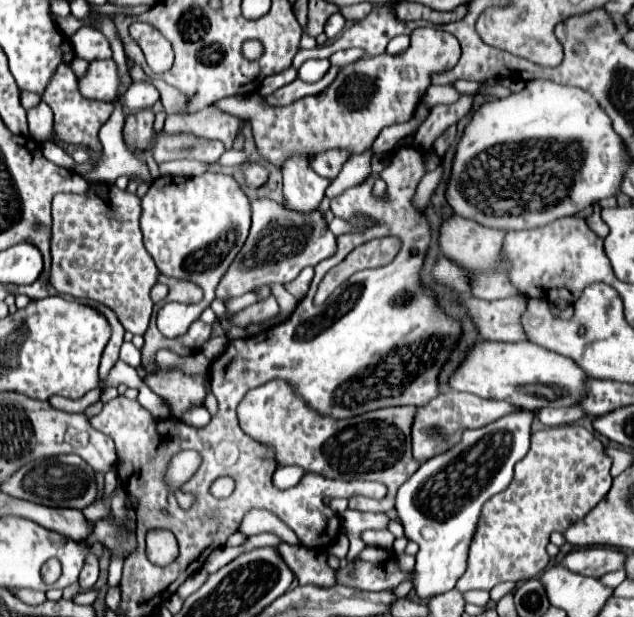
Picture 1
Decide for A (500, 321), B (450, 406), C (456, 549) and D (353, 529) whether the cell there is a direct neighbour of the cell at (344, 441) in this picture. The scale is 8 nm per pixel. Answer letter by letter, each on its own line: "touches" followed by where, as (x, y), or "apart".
A: apart
B: touches (411, 438)
C: touches (404, 482)
D: touches (367, 510)

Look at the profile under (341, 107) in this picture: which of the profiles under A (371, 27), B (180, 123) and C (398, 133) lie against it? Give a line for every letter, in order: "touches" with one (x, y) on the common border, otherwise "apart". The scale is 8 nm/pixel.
A: touches (375, 54)
B: touches (228, 113)
C: touches (392, 125)

